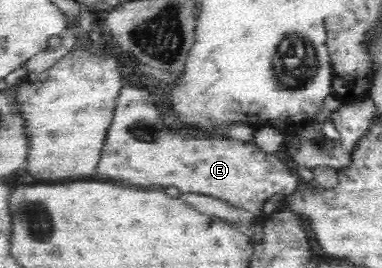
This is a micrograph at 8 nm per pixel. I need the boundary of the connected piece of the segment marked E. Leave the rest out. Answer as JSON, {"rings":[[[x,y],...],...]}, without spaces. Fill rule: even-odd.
{"rings":[[[122,87],[120,93],[118,93],[118,99],[116,99],[116,109],[114,109],[114,117],[112,117],[112,123],[108,127],[108,133],[106,133],[106,139],[104,139],[104,145],[102,145],[102,155],[100,155],[100,161],[96,166],[96,177],[102,179],[102,181],[116,181],[116,183],[126,183],[126,185],[134,185],[134,187],[150,187],[150,185],[164,185],[164,187],[178,187],[179,191],[186,191],[186,193],[201,193],[202,195],[210,195],[212,197],[218,197],[226,200],[228,203],[241,207],[245,211],[255,216],[270,215],[274,213],[278,208],[282,206],[285,198],[292,195],[300,185],[300,179],[292,172],[292,168],[289,163],[281,162],[280,158],[276,156],[276,153],[264,153],[261,149],[258,149],[254,143],[234,143],[234,139],[202,139],[202,135],[186,135],[186,133],[172,133],[170,125],[165,124],[162,120],[162,115],[158,115],[160,111],[154,109],[154,105],[157,101],[150,99],[150,95],[155,94],[146,88],[138,89],[138,87]]]}

